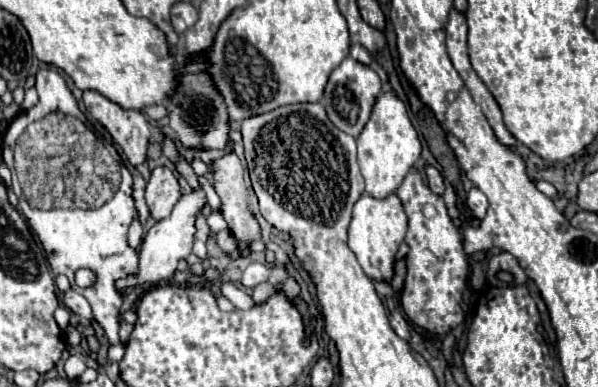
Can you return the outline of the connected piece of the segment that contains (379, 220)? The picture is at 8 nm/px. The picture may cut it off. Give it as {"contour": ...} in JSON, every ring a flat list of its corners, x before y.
{"contour":[[362,194,362,198,354,206,352,222,348,228,348,246,356,254,360,266,364,272,378,282,392,282,394,278,394,264,396,264,396,252,406,236,408,220,404,214,404,208,398,200,398,196,388,196,384,200,376,200,368,194]]}

